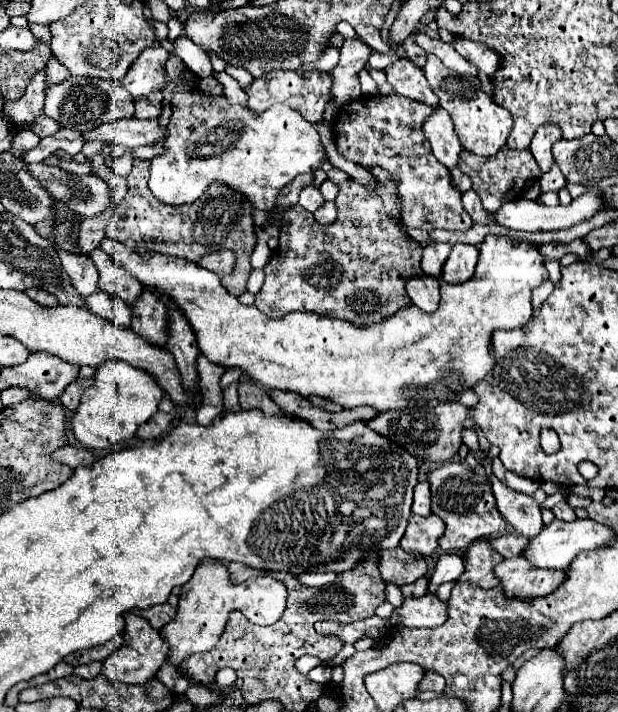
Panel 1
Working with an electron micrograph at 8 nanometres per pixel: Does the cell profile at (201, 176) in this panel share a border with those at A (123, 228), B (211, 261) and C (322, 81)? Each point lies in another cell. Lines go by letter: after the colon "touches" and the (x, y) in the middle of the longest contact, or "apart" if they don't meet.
A: touches (199, 197)
B: apart
C: touches (280, 103)

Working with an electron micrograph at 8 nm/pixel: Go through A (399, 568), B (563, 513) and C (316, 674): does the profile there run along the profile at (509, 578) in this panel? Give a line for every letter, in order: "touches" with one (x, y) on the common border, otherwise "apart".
A: apart
B: apart
C: apart

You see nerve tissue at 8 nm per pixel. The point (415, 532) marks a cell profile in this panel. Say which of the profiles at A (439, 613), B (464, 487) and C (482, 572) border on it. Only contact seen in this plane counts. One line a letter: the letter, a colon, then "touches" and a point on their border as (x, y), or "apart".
A: apart
B: touches (443, 531)
C: apart

